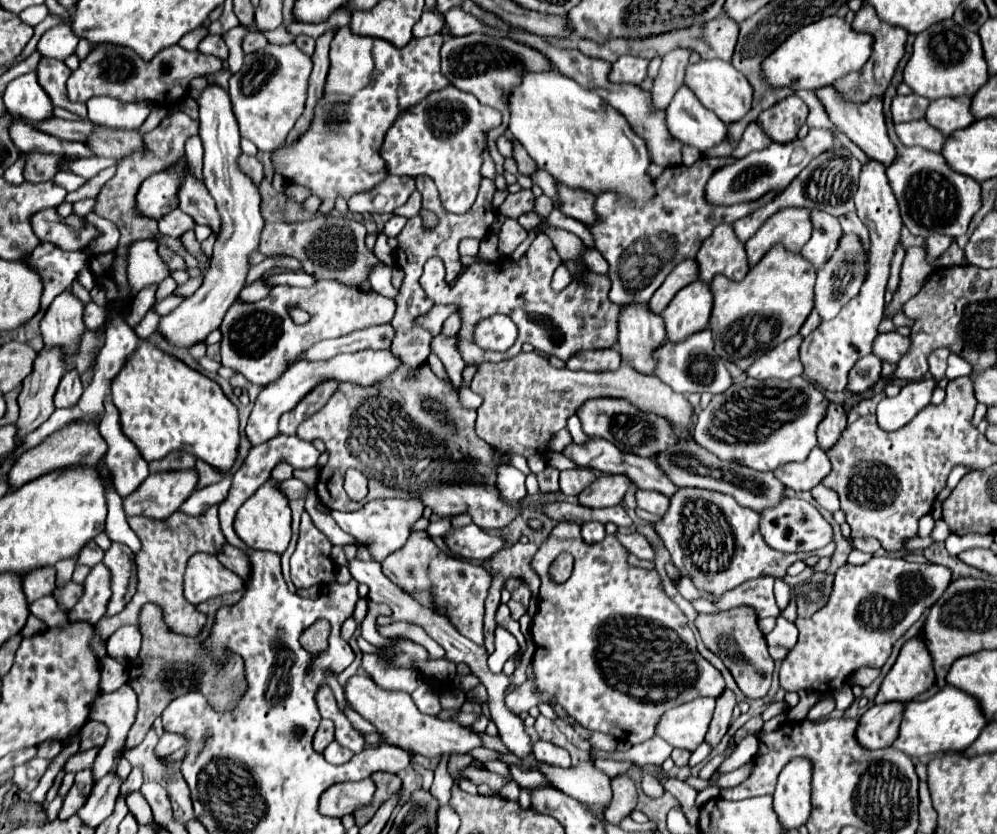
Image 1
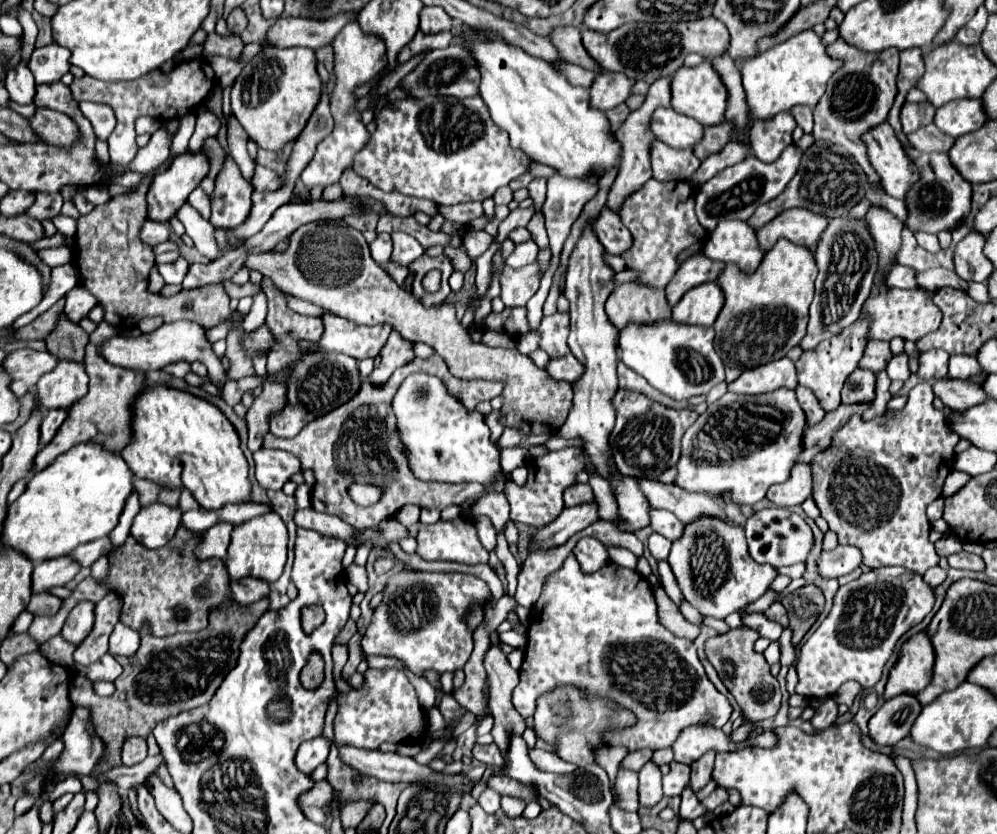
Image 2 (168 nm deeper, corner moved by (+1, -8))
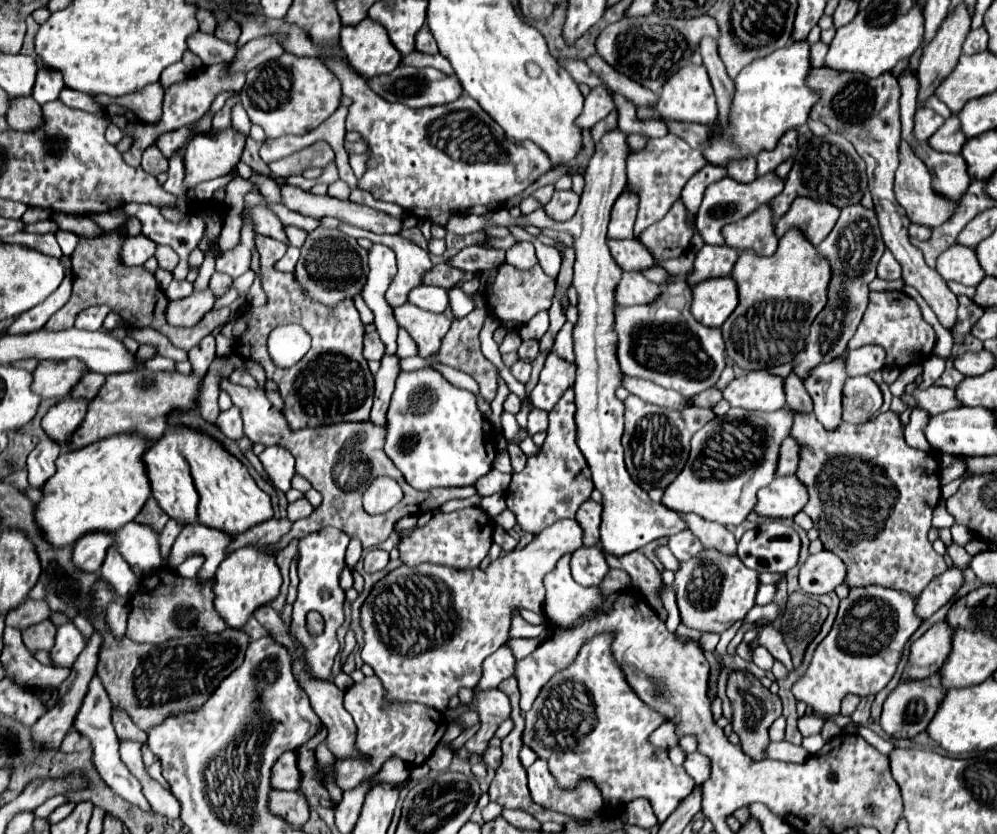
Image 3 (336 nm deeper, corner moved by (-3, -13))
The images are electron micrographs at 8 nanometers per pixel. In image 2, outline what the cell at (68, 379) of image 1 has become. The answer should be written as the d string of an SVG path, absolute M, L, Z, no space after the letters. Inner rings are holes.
M52 409L52 411L48 411L48 415L44 415L42 425L40 425L40 447L48 445L52 441L52 437L56 435L56 431L64 419L66 419L66 413L60 409Z

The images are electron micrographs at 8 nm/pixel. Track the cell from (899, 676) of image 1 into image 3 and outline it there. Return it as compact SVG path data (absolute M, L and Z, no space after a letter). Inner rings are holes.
M936 622L910 646L910 664L902 674L904 680L924 680L936 674L950 654L952 630L946 622Z

